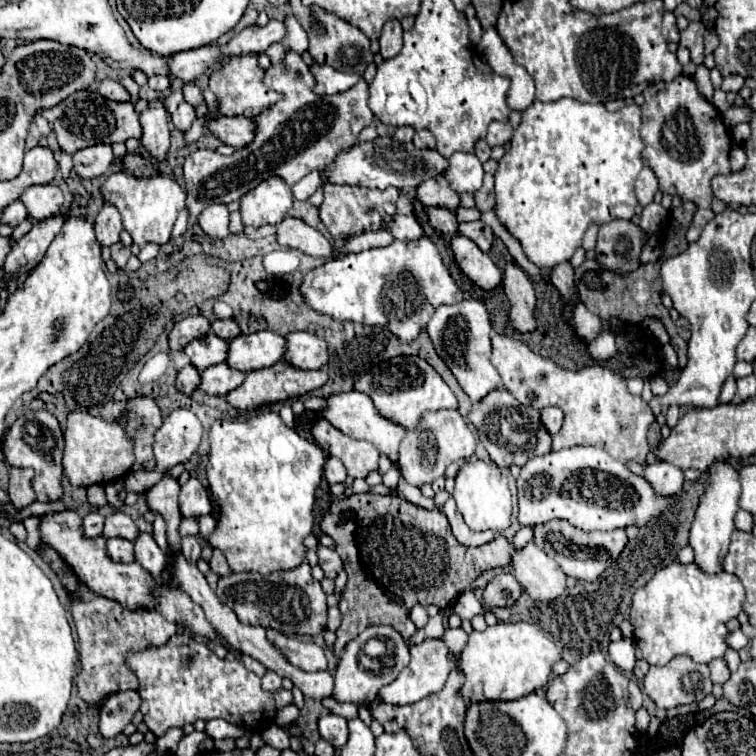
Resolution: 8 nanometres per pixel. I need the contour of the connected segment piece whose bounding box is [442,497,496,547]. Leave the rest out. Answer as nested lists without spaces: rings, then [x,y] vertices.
[[[452,497],[444,503],[442,511],[446,513],[446,517],[448,517],[448,521],[450,521],[450,527],[452,527],[454,537],[456,537],[462,545],[466,545],[466,547],[478,547],[478,545],[486,544],[495,539],[496,535],[493,531],[478,532],[470,529],[470,527],[464,523],[462,515],[458,513],[456,503],[454,503]]]

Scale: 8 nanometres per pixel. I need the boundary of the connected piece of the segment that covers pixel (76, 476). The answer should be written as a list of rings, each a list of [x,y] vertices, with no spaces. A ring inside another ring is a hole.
[[[88,411],[68,413],[64,429],[64,453],[62,453],[62,473],[68,477],[72,487],[88,485],[106,485],[124,477],[134,463],[134,439],[126,437],[126,431],[120,421],[106,421],[94,417]]]

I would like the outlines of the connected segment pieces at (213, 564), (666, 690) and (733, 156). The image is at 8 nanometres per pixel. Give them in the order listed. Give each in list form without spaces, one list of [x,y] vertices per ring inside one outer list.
[[[216,551],[216,555],[210,559],[210,569],[212,569],[218,577],[226,577],[226,575],[232,573],[230,567],[228,567],[228,563],[224,561],[224,557],[218,555],[218,551]]]
[[[680,655],[680,657],[674,657],[664,667],[650,667],[644,679],[644,691],[662,709],[672,709],[686,703],[700,703],[712,691],[710,669],[706,663],[696,663],[690,657]]]
[[[734,145],[732,151],[730,151],[730,163],[732,163],[732,169],[734,171],[742,171],[744,165],[746,165],[746,153],[740,145]]]

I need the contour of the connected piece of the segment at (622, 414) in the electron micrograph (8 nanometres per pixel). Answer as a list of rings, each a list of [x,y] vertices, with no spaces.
[[[492,331],[492,365],[502,377],[504,389],[508,389],[522,405],[532,405],[536,409],[556,405],[564,411],[564,425],[558,435],[554,435],[552,451],[574,447],[574,445],[594,445],[602,447],[606,453],[618,461],[638,461],[644,465],[650,445],[646,441],[646,431],[654,421],[648,403],[640,395],[630,395],[626,389],[626,379],[602,365],[584,367],[582,371],[568,371],[544,359],[528,349],[522,341],[498,335]]]

